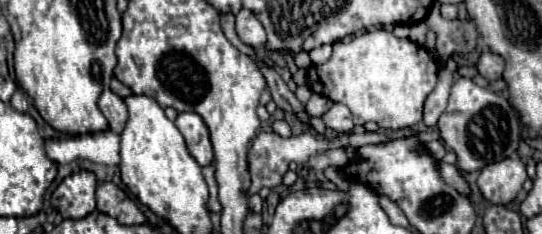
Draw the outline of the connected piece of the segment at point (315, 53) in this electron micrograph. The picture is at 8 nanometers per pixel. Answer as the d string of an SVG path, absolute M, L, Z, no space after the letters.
M320 45L310 51L310 59L314 65L322 65L330 59L330 53L332 53L332 45Z

